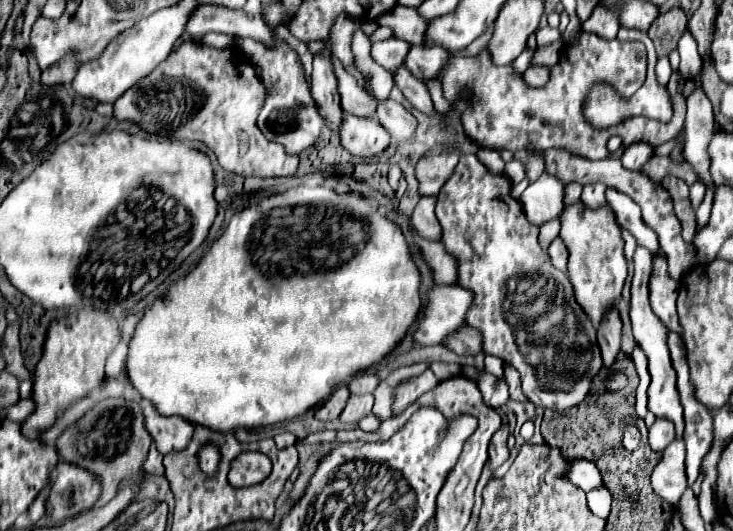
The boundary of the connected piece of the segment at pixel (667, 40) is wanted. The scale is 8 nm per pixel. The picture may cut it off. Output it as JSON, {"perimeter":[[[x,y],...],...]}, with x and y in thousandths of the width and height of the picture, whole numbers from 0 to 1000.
{"perimeter":[[[915,15],[907,26],[894,34],[894,45],[885,53],[885,72],[894,83],[896,105],[913,105],[924,90],[924,75],[937,49],[937,30],[932,15]]]}

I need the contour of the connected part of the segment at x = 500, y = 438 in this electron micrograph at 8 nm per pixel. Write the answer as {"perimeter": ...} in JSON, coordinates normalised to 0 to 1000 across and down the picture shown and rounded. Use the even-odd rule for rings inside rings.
{"perimeter":[[[683,802],[667,832],[667,878],[670,878],[670,885],[678,885],[694,863],[692,821],[694,821],[694,806]]]}

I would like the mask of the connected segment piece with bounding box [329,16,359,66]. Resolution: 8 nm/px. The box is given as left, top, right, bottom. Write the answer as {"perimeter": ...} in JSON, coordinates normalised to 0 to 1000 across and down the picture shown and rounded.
{"perimeter":[[[462,30],[462,38],[452,53],[452,79],[454,79],[454,105],[460,105],[471,124],[482,117],[479,102],[479,64],[490,49],[479,30]]]}

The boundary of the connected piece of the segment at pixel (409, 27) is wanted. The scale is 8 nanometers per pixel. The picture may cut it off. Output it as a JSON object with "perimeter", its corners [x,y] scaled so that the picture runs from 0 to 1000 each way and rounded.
{"perimeter":[[[539,11],[533,23],[525,23],[517,34],[520,45],[536,56],[536,68],[550,72],[558,83],[577,83],[577,64],[583,56],[583,41],[572,38],[566,15]]]}

